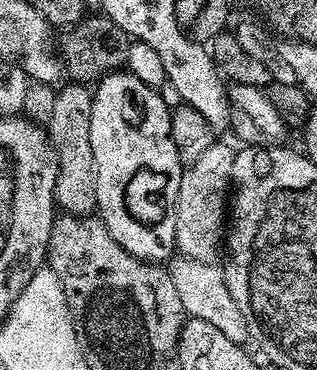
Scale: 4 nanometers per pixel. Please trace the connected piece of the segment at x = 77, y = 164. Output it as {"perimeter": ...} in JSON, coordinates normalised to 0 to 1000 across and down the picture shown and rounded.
{"perimeter":[[[218,230],[167,268],[167,292],[155,300],[151,378],[180,419],[180,497],[167,535],[177,557],[202,578],[281,586],[306,570],[306,459],[300,414],[287,414],[287,295],[293,292],[293,246],[268,230]]]}

